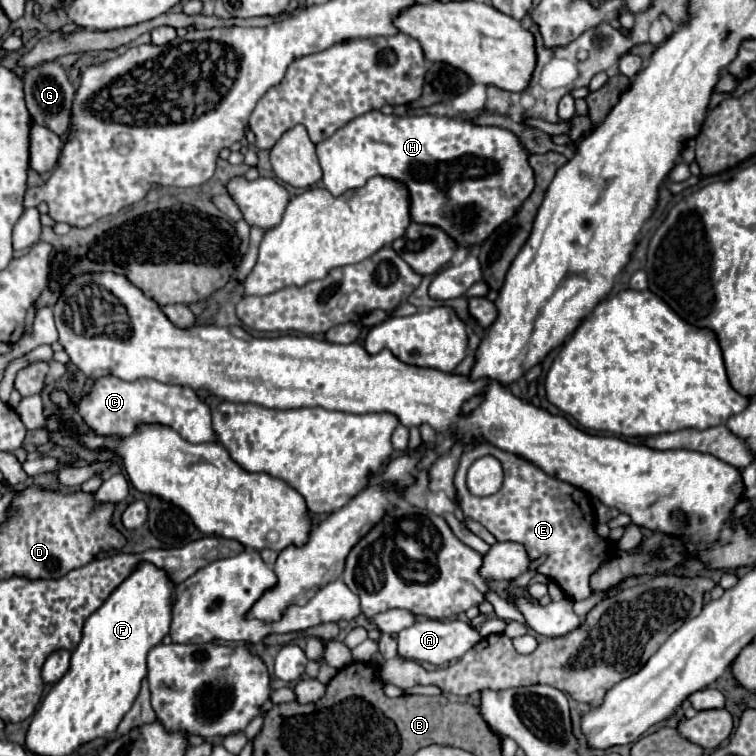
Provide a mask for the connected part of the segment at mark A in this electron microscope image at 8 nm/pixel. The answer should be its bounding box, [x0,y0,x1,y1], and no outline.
[399,618,481,666]

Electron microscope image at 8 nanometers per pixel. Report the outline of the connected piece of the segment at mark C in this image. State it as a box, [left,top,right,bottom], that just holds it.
[79,376,215,442]

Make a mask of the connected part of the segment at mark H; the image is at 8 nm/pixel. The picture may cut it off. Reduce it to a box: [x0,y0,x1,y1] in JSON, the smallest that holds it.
[317,110,535,248]

